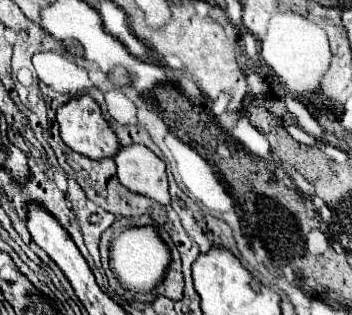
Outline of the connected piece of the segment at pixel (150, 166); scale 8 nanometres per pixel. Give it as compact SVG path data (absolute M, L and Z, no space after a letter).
M121 146L115 154L119 182L131 192L143 194L159 204L169 204L169 184L165 162L157 158L147 146Z

